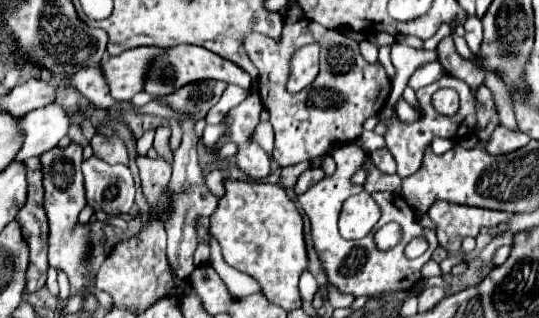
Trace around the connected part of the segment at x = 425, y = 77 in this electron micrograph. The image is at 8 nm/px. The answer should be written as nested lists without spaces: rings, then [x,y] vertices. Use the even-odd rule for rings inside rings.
[[[425,63],[425,65],[421,65],[421,67],[411,75],[409,87],[417,91],[417,89],[421,89],[421,87],[425,87],[425,85],[441,79],[443,75],[445,75],[445,71],[441,69],[439,63]]]

